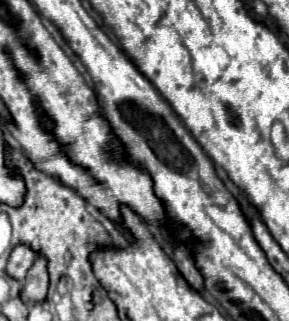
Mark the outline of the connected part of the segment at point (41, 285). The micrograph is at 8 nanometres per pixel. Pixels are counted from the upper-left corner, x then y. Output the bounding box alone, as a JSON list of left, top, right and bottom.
[22,256,48,304]

